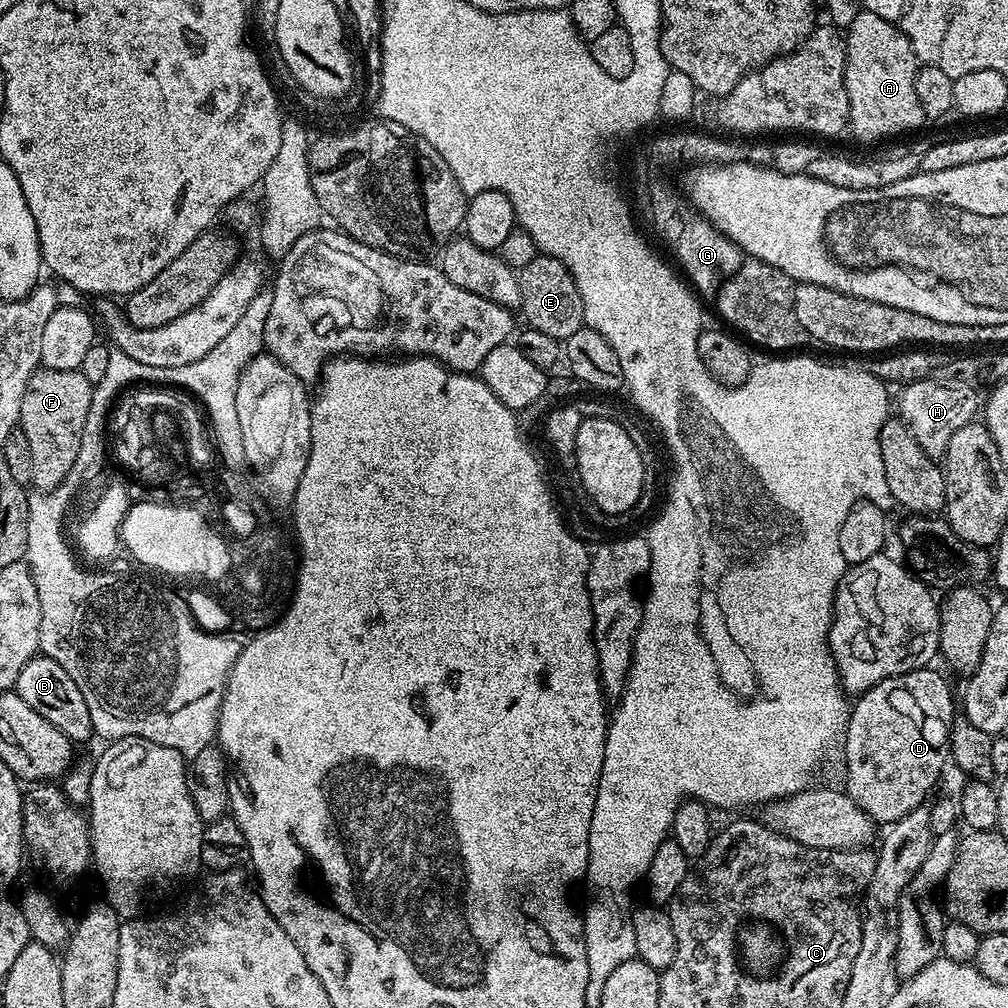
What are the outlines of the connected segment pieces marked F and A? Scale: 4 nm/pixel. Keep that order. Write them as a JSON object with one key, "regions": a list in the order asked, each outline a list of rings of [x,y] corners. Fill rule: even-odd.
{"regions":[[[[43,366],[26,382],[26,394],[22,394],[19,428],[30,442],[30,458],[34,461],[32,484],[40,490],[56,488],[72,473],[74,458],[78,456],[78,446],[82,442],[82,426],[86,426],[86,414],[90,414],[90,398],[94,385],[79,370],[54,370]]],[[[860,11],[846,30],[844,53],[848,128],[858,139],[872,144],[883,136],[900,136],[926,124],[915,90],[918,61],[897,24],[878,18],[873,12]]]]}

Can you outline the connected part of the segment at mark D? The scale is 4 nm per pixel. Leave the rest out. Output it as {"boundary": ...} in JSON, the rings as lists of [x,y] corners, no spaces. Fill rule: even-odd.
{"boundary":[[[935,667],[919,668],[913,672],[906,674],[898,674],[894,678],[886,678],[882,682],[878,682],[870,690],[859,693],[860,700],[851,705],[848,713],[848,723],[842,733],[842,741],[844,740],[844,772],[848,775],[848,785],[846,791],[848,797],[851,798],[856,805],[866,813],[871,820],[875,820],[877,825],[891,826],[897,824],[902,818],[906,818],[906,814],[910,814],[910,810],[914,810],[919,804],[925,803],[932,792],[932,787],[940,780],[940,771],[944,768],[944,763],[949,763],[949,725],[950,717],[953,715],[952,710],[952,688],[935,672]]]}

